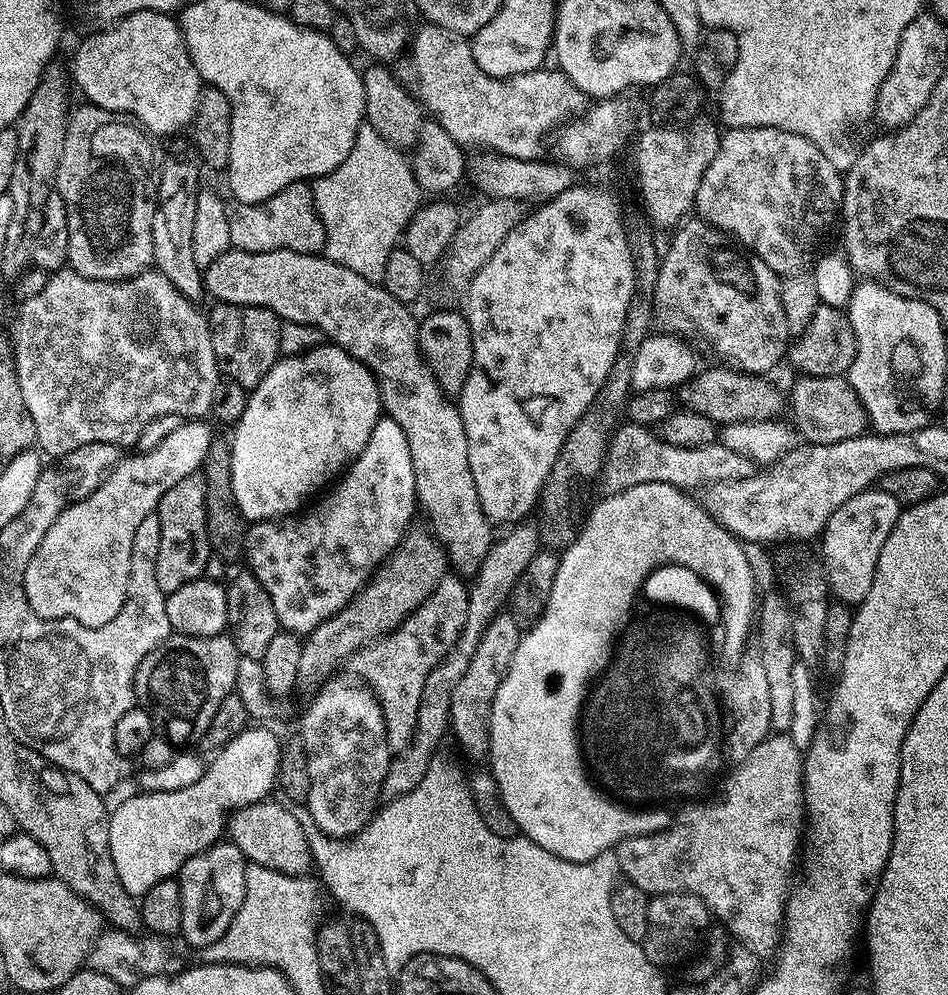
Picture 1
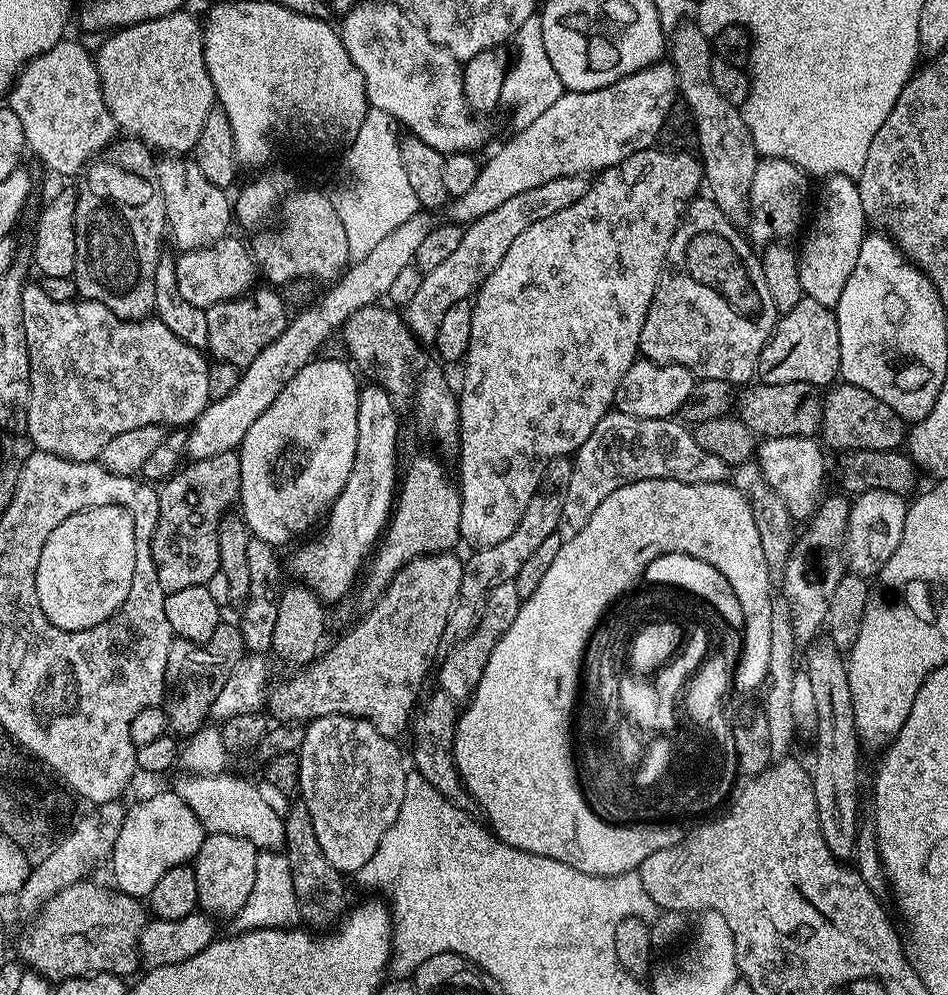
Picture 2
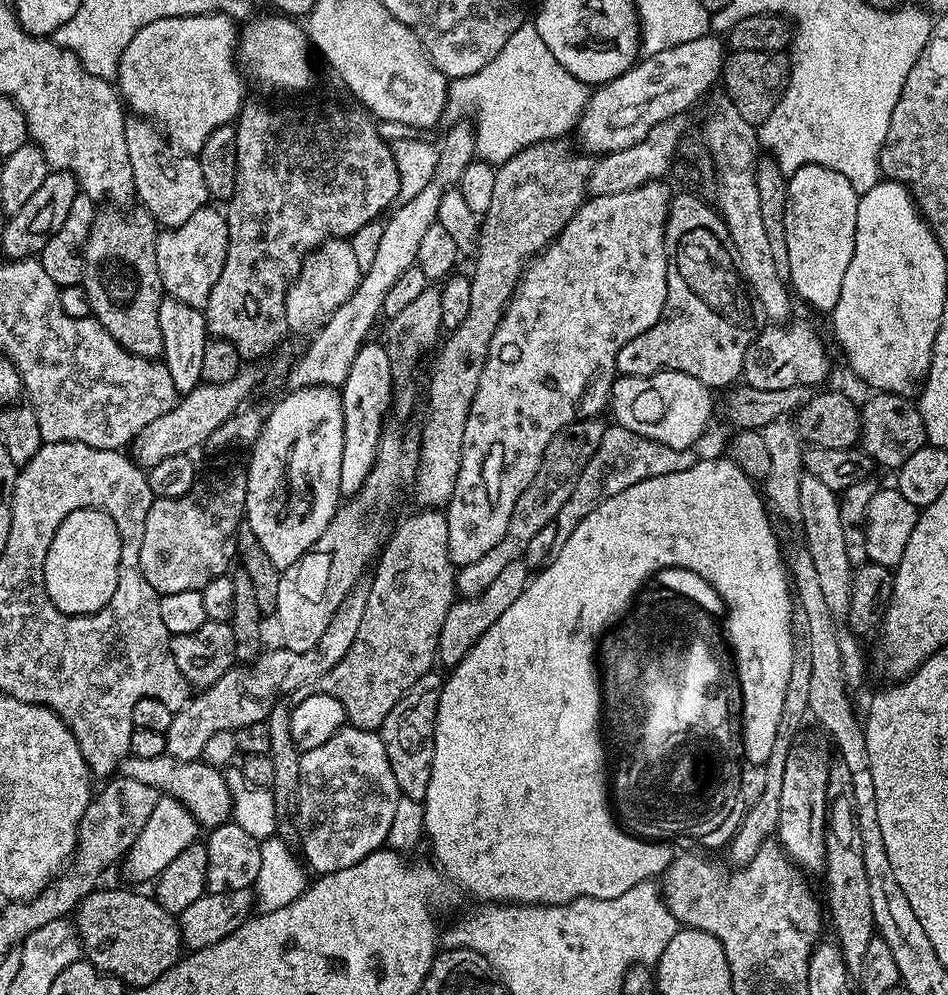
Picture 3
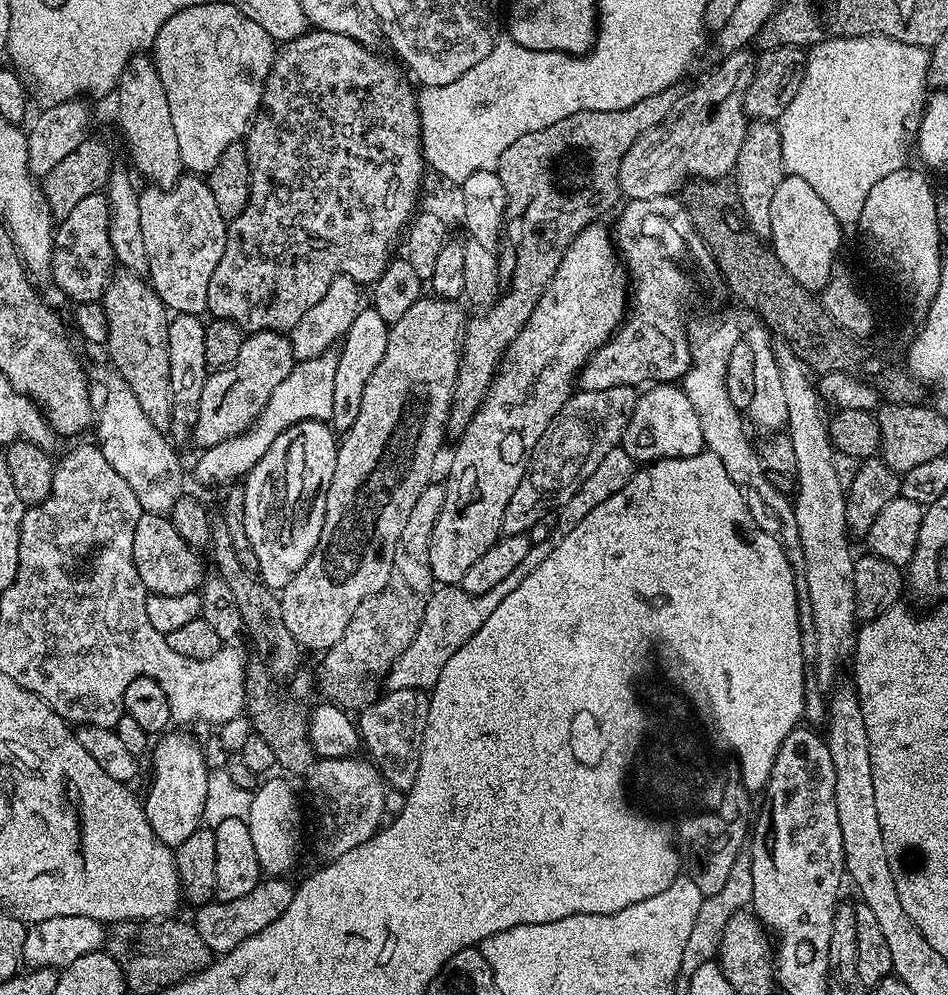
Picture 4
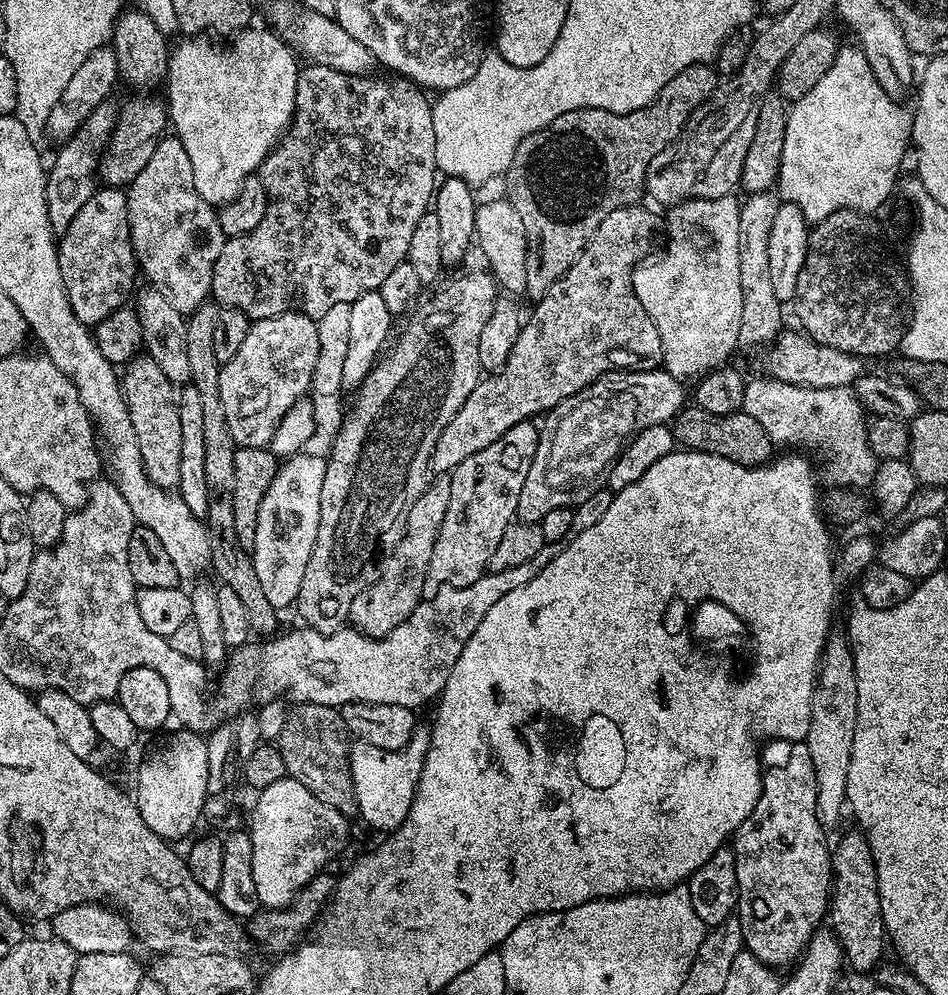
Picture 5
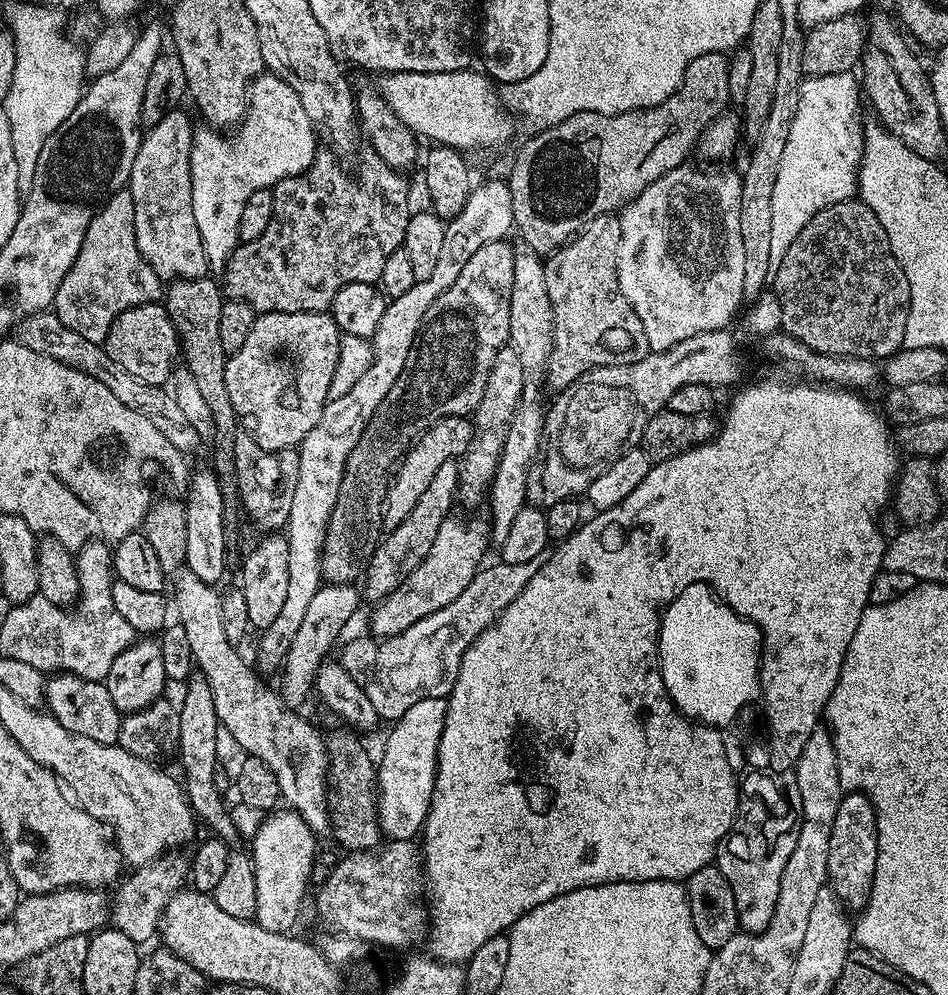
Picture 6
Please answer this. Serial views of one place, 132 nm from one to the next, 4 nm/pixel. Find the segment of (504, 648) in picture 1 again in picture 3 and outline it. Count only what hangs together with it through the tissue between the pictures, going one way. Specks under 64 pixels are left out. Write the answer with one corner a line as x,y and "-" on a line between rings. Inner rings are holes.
523,559
515,560
499,571
498,578
494,578
494,582
490,582
490,586
482,590
482,594
457,599
446,614
446,622
442,622
442,630
436,647
439,663
441,665
444,663
445,669
451,670
458,662
462,662
462,658
470,654
478,638
482,638
482,634
486,634
486,630
490,630
490,626
494,626
494,622
498,622
502,614
506,614
506,610
510,610
510,605
516,601
518,594
522,594
529,579
528,565

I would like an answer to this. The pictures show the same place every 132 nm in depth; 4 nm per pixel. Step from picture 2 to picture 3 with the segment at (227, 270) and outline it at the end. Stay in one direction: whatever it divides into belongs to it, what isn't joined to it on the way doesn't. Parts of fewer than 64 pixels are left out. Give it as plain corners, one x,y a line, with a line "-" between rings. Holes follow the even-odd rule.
216,206
199,208
182,226
163,229
156,238
158,254
158,274
162,278
165,293
186,302
190,306
203,309
204,303
210,298
210,290
214,290
214,282
218,282
218,274
222,274
222,266
226,262
228,249
228,221

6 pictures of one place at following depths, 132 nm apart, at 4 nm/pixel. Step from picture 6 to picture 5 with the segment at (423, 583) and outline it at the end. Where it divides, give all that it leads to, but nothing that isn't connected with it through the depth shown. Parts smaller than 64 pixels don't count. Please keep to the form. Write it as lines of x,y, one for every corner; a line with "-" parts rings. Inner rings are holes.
535,423
519,424
506,430
506,434
498,438
498,442
490,442
486,450
470,454
466,462
452,469
450,502
446,506
446,518
442,518
438,538
434,542
434,554
430,554
430,566
424,583
425,597
438,594
440,588
470,586
470,582
478,582
478,578
488,571
490,554
494,554
494,549
498,547
506,526
510,526
516,520
518,494
522,494
522,482
526,482
526,474
530,474
530,462
534,462
539,437
540,433

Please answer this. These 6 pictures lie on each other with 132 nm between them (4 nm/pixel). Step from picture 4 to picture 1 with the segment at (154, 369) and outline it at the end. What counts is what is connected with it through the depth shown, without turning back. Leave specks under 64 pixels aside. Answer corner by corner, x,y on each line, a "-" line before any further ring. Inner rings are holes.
81,103
81,108
73,107
68,118
68,129
66,130
66,142
62,146
62,158
58,162
58,174
54,191
60,195
66,206
66,218
68,219
68,264
73,272
82,274
86,278
95,280
126,280
130,276
137,276
139,272
145,271
152,264
152,227
154,226
154,214
160,194
161,165
156,164
156,148
153,137
148,129
137,124
130,116
122,112
111,112
100,108
97,104

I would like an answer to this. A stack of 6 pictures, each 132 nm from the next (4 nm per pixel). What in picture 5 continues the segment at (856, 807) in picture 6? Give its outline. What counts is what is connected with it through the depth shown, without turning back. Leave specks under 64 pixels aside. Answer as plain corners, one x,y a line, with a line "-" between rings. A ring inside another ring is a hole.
853,830
841,838
830,852
832,858
832,886
830,889
831,931
840,942
843,959
856,972
871,973
885,959
886,933
880,913
880,895
876,885
876,867
870,854
868,839
863,832

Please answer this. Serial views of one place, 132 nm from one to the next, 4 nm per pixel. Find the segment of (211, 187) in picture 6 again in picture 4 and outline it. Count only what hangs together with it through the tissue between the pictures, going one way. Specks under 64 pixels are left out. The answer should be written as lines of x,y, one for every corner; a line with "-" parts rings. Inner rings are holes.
230,2
190,6
174,14
158,30
150,55
162,86
166,86
180,157
189,173
211,172
226,146
241,143
247,137
260,111
264,83
277,51
272,36

